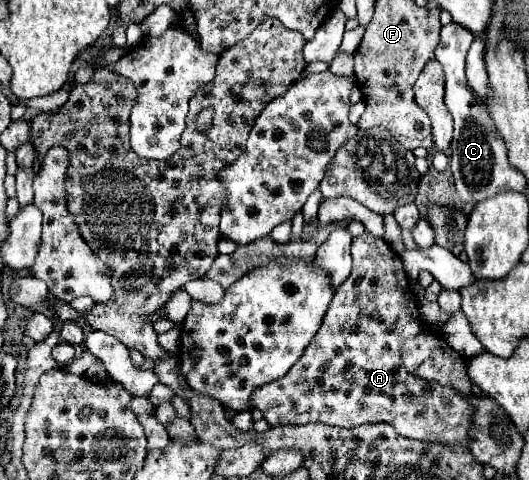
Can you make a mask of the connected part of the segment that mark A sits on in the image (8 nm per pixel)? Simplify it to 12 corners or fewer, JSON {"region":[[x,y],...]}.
{"region":[[351,242],[303,358],[255,392],[271,426],[385,422],[469,446],[471,400],[409,374],[401,258]]}

